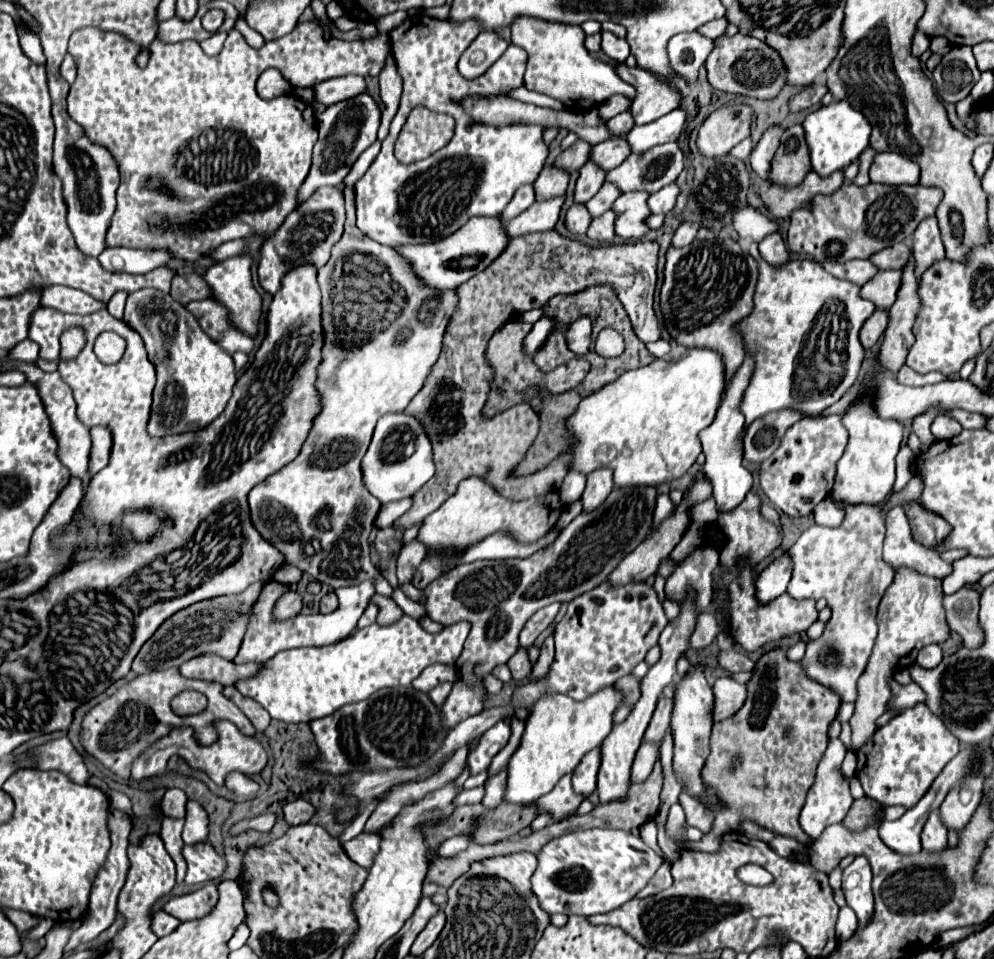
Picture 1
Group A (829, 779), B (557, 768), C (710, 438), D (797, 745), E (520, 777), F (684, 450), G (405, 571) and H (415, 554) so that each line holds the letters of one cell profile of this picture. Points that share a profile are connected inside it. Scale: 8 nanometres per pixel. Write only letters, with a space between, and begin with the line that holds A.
A
B E
C
D
F
G H

